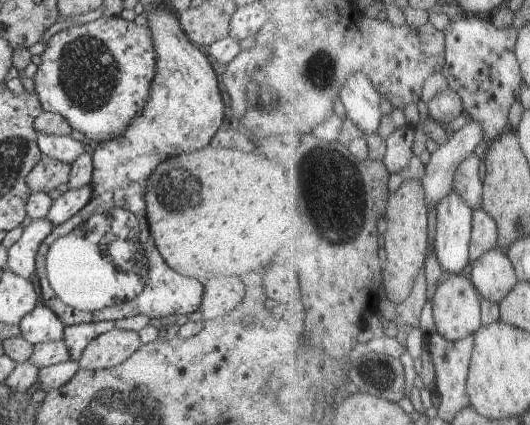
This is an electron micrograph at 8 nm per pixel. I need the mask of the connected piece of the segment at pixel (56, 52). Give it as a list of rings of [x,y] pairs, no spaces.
[[[102,16],[81,26],[59,31],[51,37],[34,76],[36,95],[44,111],[59,113],[67,119],[72,130],[82,132],[89,140],[99,144],[126,134],[132,120],[143,110],[149,100],[157,59],[147,25],[138,26],[121,16]]]

